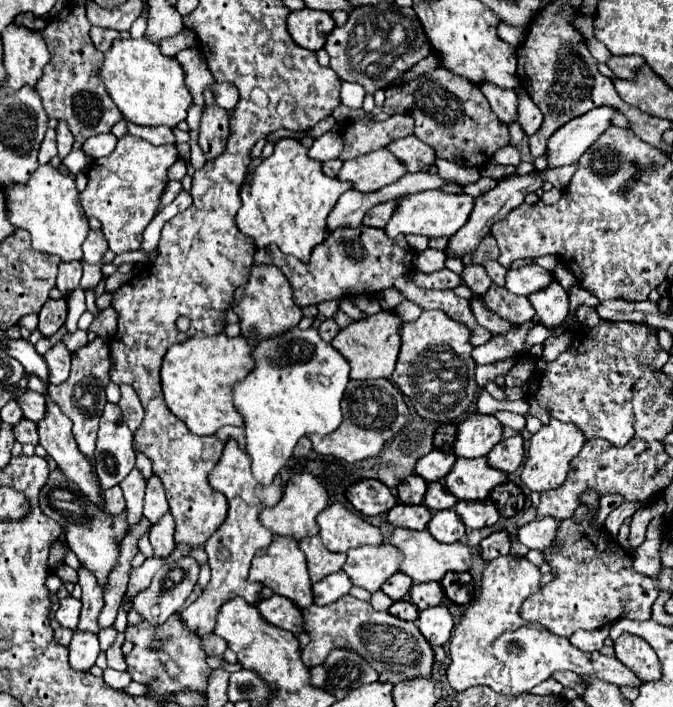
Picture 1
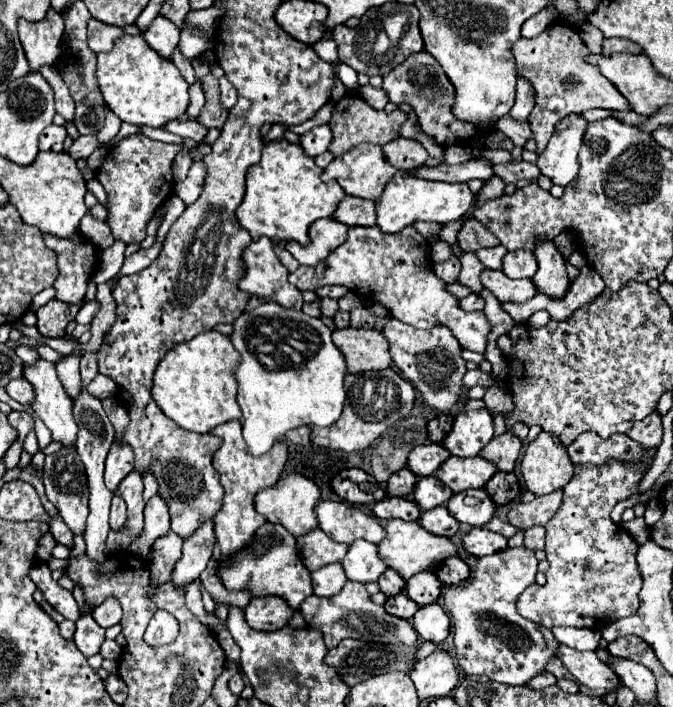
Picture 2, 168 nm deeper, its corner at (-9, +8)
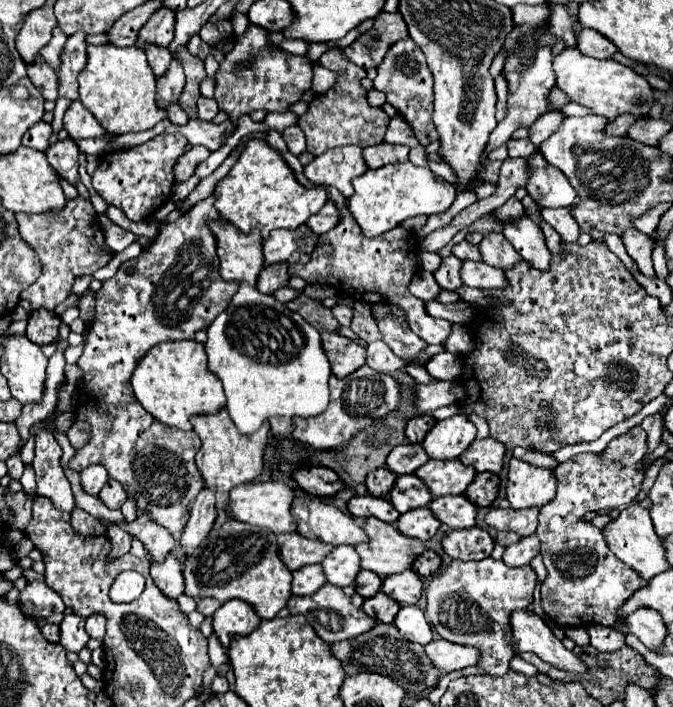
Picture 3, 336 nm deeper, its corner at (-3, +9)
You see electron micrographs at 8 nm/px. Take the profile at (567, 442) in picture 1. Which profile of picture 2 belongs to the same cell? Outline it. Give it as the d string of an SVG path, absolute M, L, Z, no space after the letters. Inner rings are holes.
M544 430L528 444L520 470L528 490L536 496L564 488L574 476L574 464L570 462L566 446L556 440L554 434Z

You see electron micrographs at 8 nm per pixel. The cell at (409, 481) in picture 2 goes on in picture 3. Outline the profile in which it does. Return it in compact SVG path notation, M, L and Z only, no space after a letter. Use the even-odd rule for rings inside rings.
M386 467L374 469L366 475L366 489L374 497L386 497L390 493L390 487L394 487L396 475L392 471L386 471Z

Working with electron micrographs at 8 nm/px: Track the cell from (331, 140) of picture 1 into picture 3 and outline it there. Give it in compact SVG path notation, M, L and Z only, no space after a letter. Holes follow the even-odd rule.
M290 125L282 131L282 139L286 141L288 149L294 153L294 155L300 155L302 151L306 151L306 141L304 141L304 135L302 135L302 129L298 125Z

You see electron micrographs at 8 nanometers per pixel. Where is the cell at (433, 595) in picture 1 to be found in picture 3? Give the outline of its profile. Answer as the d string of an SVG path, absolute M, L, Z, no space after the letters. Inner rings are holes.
M406 569L396 575L388 575L380 587L382 593L398 601L400 605L414 605L422 595L422 579L416 571Z

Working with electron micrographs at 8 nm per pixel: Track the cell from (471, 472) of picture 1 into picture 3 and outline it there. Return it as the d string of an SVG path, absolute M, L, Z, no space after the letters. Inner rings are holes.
M430 459L426 465L414 471L414 475L424 481L432 497L442 497L442 495L462 495L466 487L472 483L476 471L472 467L464 467L458 459L454 461Z

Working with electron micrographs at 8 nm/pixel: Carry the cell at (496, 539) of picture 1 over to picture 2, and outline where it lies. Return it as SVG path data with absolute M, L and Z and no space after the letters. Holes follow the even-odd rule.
M472 528L470 534L464 536L464 548L480 558L508 548L508 540L502 534L490 532L486 528Z

